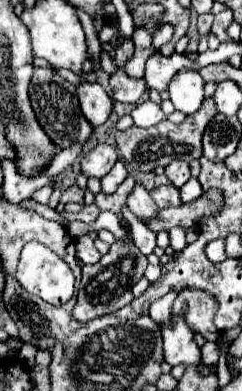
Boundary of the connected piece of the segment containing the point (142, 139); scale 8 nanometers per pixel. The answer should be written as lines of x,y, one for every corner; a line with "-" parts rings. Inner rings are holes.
209,96
209,98
203,100
203,106
195,114
187,116
181,124
173,124
173,122
165,120
165,122
159,122
157,126
151,126
151,128
131,126
125,132
115,132
115,142
117,142
117,148
119,148
125,164
131,170
151,172
153,168
167,166
173,160
191,162
191,160
197,160
197,158
203,156
201,138
203,138
203,132
205,132
207,124
213,120
215,114
217,114
217,106
215,106
213,96

